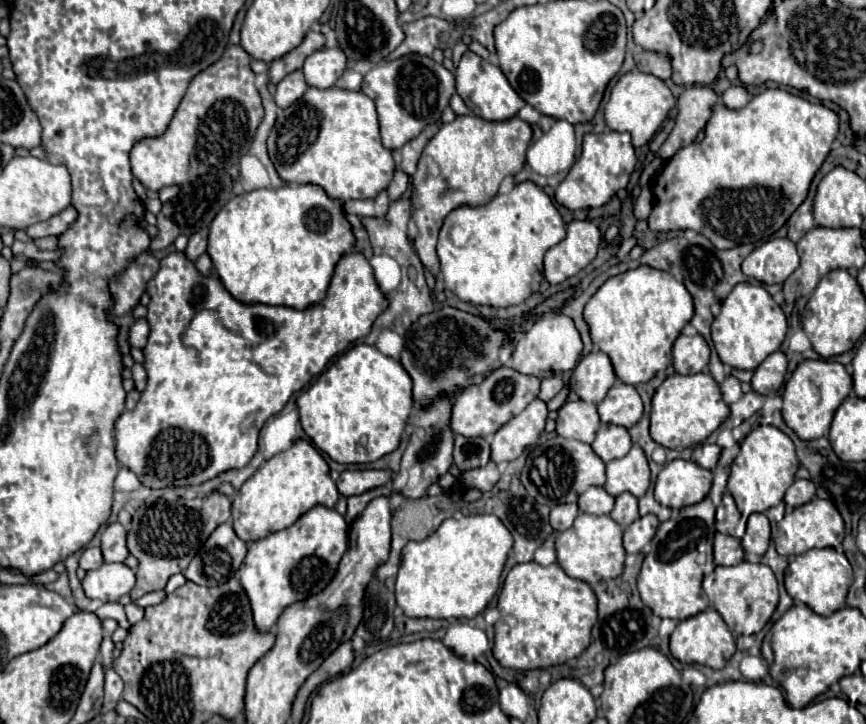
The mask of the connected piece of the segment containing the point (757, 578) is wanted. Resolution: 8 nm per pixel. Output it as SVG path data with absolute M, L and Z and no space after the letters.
M742 563L734 567L716 565L712 573L704 574L702 591L708 599L708 607L716 609L736 635L752 635L762 631L778 605L776 577L772 569L762 563Z

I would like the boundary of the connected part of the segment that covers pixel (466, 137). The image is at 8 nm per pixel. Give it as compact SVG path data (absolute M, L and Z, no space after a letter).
M464 115L444 123L440 131L426 143L418 161L418 169L412 175L412 219L418 227L418 235L414 239L416 253L422 265L434 277L440 273L436 255L438 231L444 225L448 213L464 205L486 205L496 195L502 179L516 175L522 169L530 139L532 127L520 117L510 117L506 121L486 121L476 115Z

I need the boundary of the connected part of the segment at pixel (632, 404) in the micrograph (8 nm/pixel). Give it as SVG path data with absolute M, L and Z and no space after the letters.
M616 381L598 405L598 415L602 423L614 423L630 429L642 417L642 399L632 385Z

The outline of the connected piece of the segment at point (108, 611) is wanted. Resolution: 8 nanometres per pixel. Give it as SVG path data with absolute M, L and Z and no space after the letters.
M104 603L104 605L98 607L94 613L96 613L100 619L108 619L108 617L112 617L112 619L118 621L120 627L130 629L130 623L128 623L128 619L126 619L124 607L122 607L120 603Z

